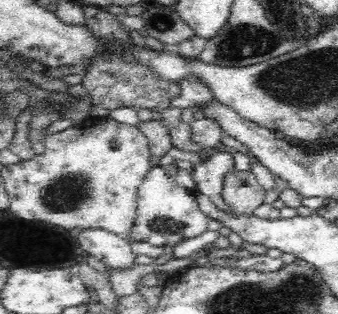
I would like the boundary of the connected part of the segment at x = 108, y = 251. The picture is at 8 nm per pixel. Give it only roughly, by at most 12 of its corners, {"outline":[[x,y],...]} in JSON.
{"outline":[[82,230],[78,243],[105,267],[136,264],[129,243],[104,230]]}

